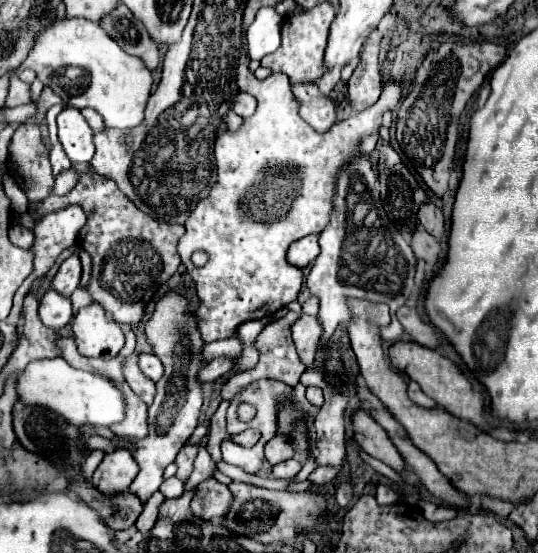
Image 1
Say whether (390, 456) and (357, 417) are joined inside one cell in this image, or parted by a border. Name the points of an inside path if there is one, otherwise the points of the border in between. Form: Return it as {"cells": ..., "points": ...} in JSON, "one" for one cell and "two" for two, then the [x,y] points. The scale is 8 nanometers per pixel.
{"cells":"one","points":[[375,433]]}

